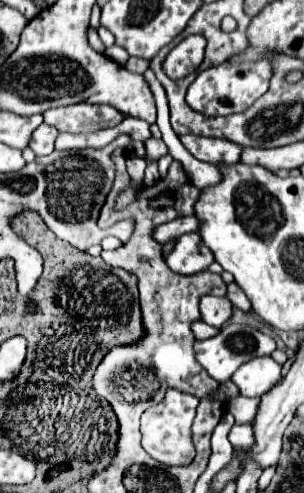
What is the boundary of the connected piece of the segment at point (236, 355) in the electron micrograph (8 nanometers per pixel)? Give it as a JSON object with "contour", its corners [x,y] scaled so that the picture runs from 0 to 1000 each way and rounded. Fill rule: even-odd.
{"contour":[[[806,657],[740,661],[720,682],[641,694],[641,718],[648,718],[655,738],[688,755],[688,763],[701,763],[720,775],[760,771],[760,759],[773,759],[773,751],[793,738],[806,738],[845,722],[891,722],[898,710],[905,710],[905,690],[891,682],[878,682],[865,673],[839,673]]]}

